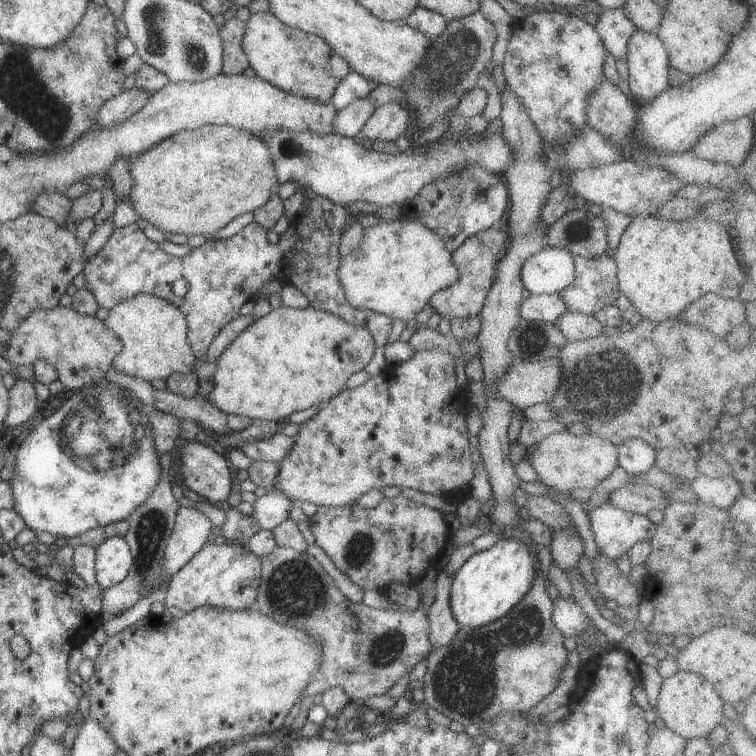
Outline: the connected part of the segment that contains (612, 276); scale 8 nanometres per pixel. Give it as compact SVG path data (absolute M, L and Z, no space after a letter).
M577 256L574 262L576 278L559 292L568 309L595 315L604 306L612 306L621 295L615 258Z

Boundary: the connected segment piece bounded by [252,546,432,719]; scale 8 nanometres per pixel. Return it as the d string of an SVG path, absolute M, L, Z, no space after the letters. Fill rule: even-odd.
M276 547L270 554L266 554L266 556L261 557L261 579L258 596L256 598L256 602L254 602L252 608L254 612L262 612L262 614L266 614L266 616L272 616L279 624L288 624L289 626L294 626L294 628L301 627L312 640L316 640L316 642L320 642L322 644L322 664L318 666L318 672L316 672L316 676L314 676L314 680L310 680L310 684L304 688L304 692L302 692L302 696L300 696L300 700L293 706L291 711L289 712L289 719L292 719L297 716L300 706L304 704L302 700L306 700L306 698L319 699L321 694L324 694L328 688L334 688L340 685L344 690L349 694L352 699L371 697L371 696L380 696L381 694L386 694L388 690L390 690L400 678L403 678L405 675L410 674L411 670L418 664L418 662L423 661L427 658L430 652L430 648L432 648L432 642L430 642L430 628L429 628L429 620L428 613L424 611L424 606L422 602L418 604L418 607L414 610L408 610L406 608L402 608L398 611L394 609L373 609L361 604L353 604L342 592L340 588L336 585L336 580L324 570L322 564L320 562L308 555L307 553L299 553L295 550L292 550L290 547Z

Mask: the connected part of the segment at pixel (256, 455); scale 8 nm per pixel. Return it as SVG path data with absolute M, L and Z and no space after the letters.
M278 432L270 438L244 442L242 450L251 461L272 461L281 464L294 444L294 437Z

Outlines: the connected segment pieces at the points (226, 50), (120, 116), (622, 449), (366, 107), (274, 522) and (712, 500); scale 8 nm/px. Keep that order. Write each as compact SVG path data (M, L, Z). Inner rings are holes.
M234 17L226 20L219 29L223 48L222 73L225 75L243 74L249 66L249 60L243 50L243 36L246 23Z
M138 87L124 90L120 94L114 95L100 108L96 116L97 128L112 128L118 126L120 122L128 120L135 112L138 112L152 94Z
M632 437L618 447L618 464L628 474L640 476L655 466L656 450L645 440Z
M369 97L353 100L348 106L338 111L332 130L336 134L354 139L362 130L362 126L368 122L368 118L374 114L374 110L376 107Z
M272 488L254 502L253 516L261 530L273 532L278 524L282 524L290 516L290 510L294 505L290 496L284 496L276 488Z
M700 472L690 480L690 487L708 506L727 511L741 492L740 483L732 476L712 478Z

